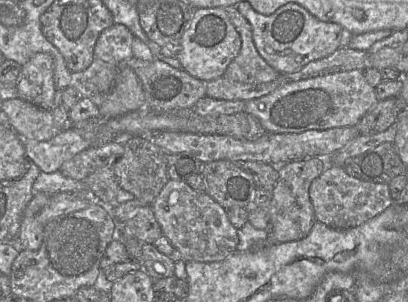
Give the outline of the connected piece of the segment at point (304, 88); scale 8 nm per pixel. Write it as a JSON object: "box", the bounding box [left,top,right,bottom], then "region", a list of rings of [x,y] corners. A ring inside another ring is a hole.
{"box":[244,70,379,133],"region":[[[363,70],[344,71],[292,81],[246,102],[244,111],[255,116],[268,133],[301,133],[356,126],[379,99]]]}

